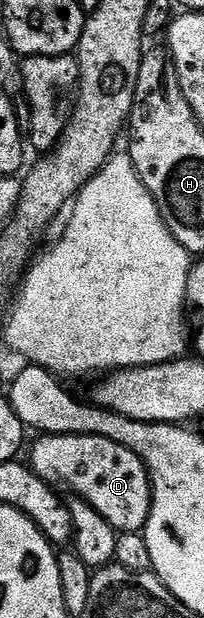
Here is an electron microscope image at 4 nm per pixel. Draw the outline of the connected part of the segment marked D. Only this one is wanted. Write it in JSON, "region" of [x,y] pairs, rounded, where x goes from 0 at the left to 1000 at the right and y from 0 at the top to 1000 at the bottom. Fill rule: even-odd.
{"region":[[[221,706],[157,725],[147,756],[230,783],[338,783],[387,807],[422,811],[539,851],[593,861],[701,862],[745,824],[745,780],[676,735],[495,706]]]}

